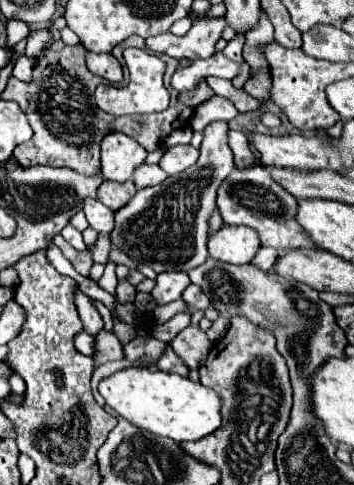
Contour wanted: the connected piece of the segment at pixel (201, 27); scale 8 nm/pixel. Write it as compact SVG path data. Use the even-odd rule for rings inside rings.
M225 16L213 20L193 20L191 30L185 36L175 36L171 32L147 38L147 50L169 54L173 58L209 58L215 54L215 42L221 38L225 28Z

